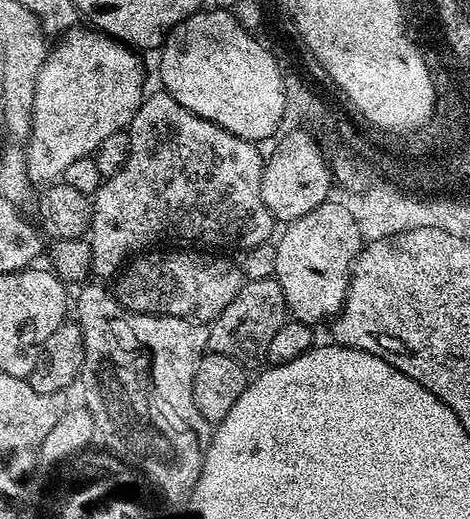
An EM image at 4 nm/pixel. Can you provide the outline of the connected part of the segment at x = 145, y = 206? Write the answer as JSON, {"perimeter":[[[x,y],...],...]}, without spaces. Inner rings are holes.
{"perimeter":[[[158,91],[153,93],[152,96],[151,93],[144,95],[137,114],[125,129],[129,138],[129,158],[125,158],[125,166],[121,166],[121,170],[117,170],[117,174],[113,174],[104,179],[103,183],[99,185],[98,190],[95,191],[91,202],[91,230],[89,233],[91,268],[95,272],[99,271],[103,276],[109,275],[114,270],[115,264],[121,264],[120,266],[126,265],[129,258],[155,246],[150,246],[150,244],[155,244],[158,240],[188,240],[191,243],[188,245],[191,246],[212,244],[215,247],[212,249],[215,250],[223,250],[219,248],[236,248],[236,250],[242,250],[252,248],[258,244],[268,243],[277,228],[275,217],[271,215],[271,211],[265,206],[265,202],[261,198],[261,178],[263,177],[263,166],[265,163],[264,153],[262,151],[259,153],[255,149],[258,147],[252,141],[241,138],[237,134],[233,134],[229,130],[225,130],[221,126],[217,126],[213,122],[209,122],[189,110],[185,110],[185,106],[181,106],[181,102],[174,100],[167,91]]]}

